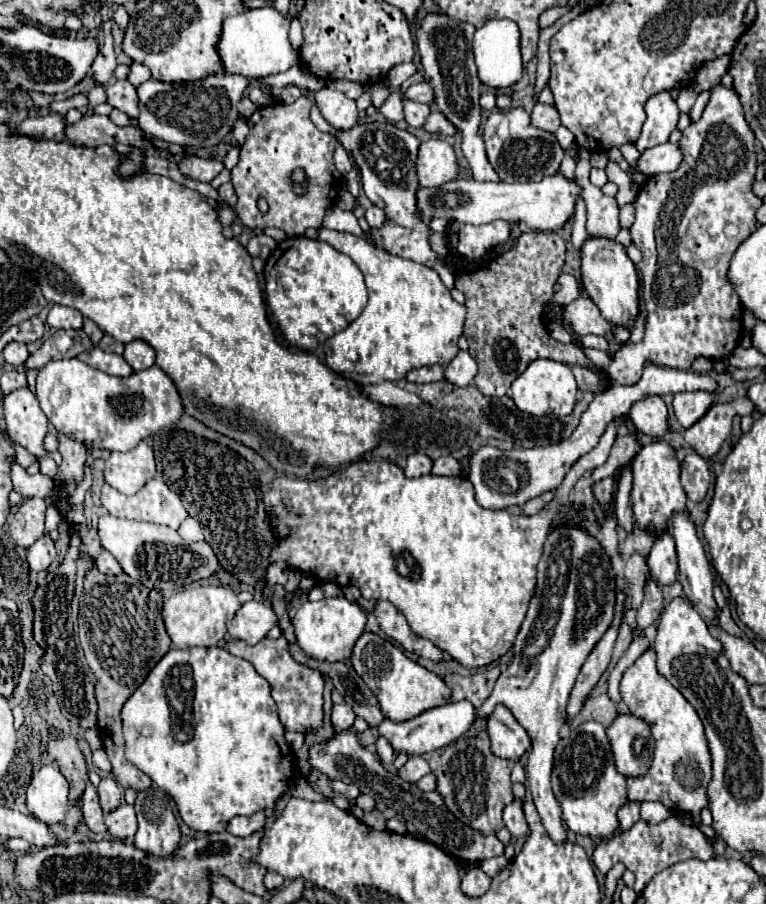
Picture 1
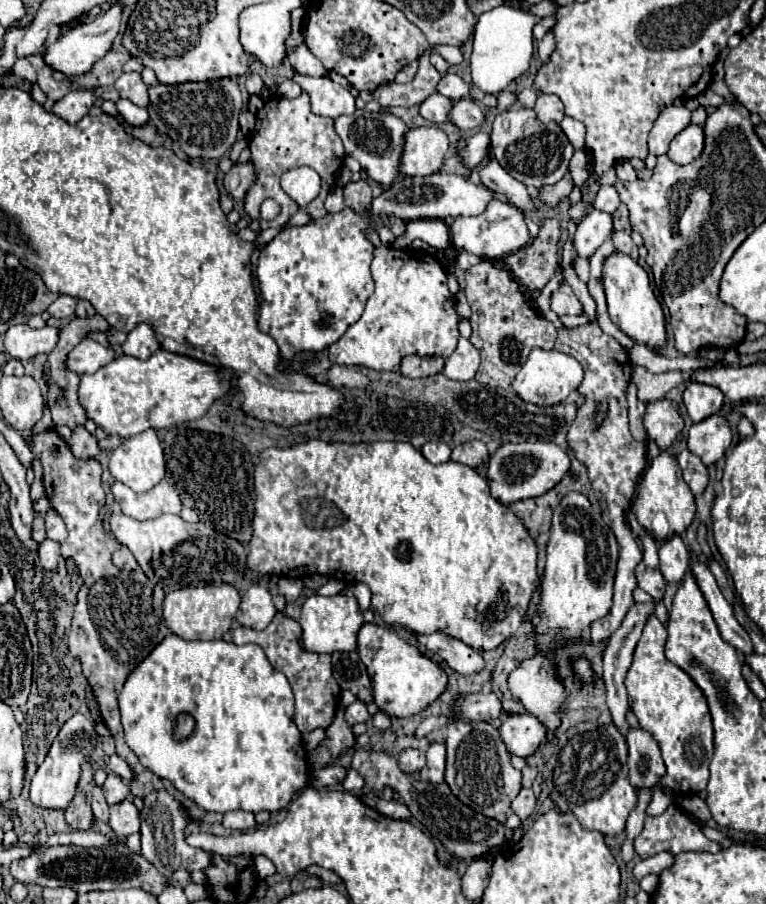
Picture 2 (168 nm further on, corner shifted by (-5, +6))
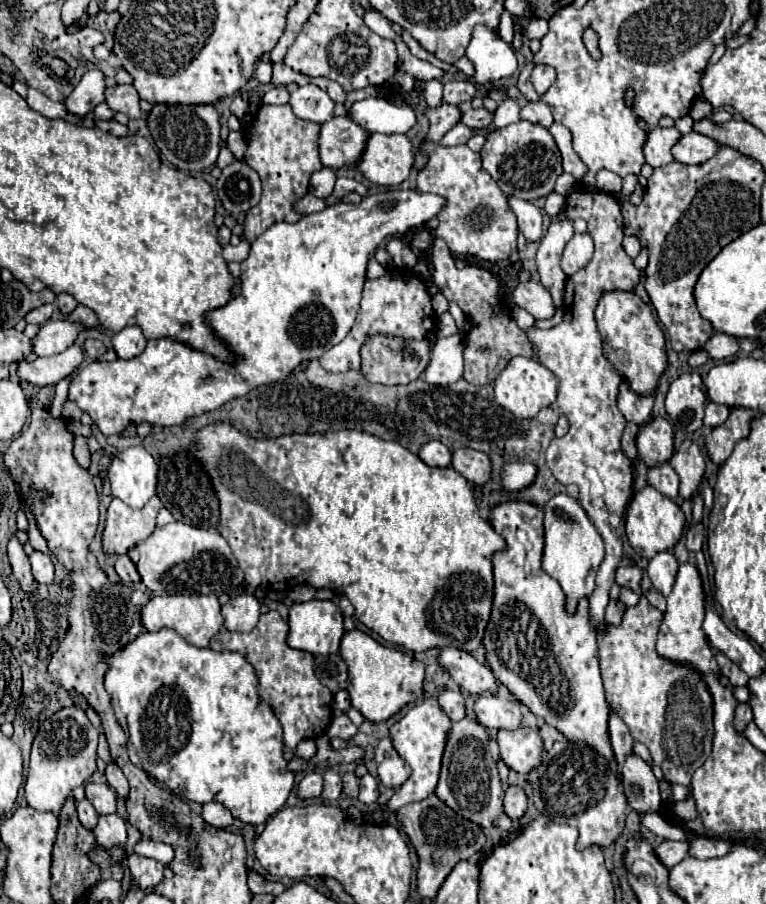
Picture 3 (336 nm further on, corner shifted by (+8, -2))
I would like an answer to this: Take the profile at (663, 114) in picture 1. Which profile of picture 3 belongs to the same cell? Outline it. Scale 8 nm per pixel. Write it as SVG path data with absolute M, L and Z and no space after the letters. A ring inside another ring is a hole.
M656 128L654 132L648 132L648 142L644 146L646 164L658 168L658 166L666 166L668 162L674 162L672 146L680 138L682 134L676 128Z

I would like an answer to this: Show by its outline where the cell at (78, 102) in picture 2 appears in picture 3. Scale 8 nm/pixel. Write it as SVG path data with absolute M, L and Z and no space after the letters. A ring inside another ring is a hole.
M88 70L64 104L68 112L82 118L104 102L104 90L106 90L106 76L100 70Z

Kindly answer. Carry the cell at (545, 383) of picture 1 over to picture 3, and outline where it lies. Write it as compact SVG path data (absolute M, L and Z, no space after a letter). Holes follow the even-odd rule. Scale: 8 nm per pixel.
M516 356L494 380L494 396L500 406L510 410L518 418L534 418L542 408L550 406L556 400L558 378L540 362L524 356Z

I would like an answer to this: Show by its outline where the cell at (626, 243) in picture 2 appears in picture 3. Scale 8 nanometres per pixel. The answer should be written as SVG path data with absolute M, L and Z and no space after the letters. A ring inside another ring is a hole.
M576 182L566 196L564 210L552 216L550 222L578 216L588 222L588 232L594 240L594 256L586 268L566 280L562 322L550 330L532 326L526 334L534 346L536 360L552 370L556 378L560 378L558 396L550 408L556 414L564 414L570 424L566 436L550 442L546 450L546 464L558 482L578 486L580 504L604 540L606 554L596 572L596 590L590 594L590 618L594 628L600 632L604 628L608 590L614 584L614 570L620 566L622 556L624 512L632 498L632 462L620 448L626 418L616 408L616 398L622 378L602 354L602 338L596 328L594 310L604 292L634 290L640 282L640 270L622 248L624 218L620 212L620 202L614 194L590 190L586 184Z

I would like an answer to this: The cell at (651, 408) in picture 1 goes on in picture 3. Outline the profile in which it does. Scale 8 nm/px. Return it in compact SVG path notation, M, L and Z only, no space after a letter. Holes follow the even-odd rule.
M652 418L648 424L640 426L636 446L638 446L638 458L648 468L668 462L674 454L672 424L664 418Z

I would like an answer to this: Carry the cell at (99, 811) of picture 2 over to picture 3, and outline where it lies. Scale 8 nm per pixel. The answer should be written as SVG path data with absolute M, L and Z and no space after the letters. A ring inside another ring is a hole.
M84 798L82 802L78 802L76 812L78 812L78 818L80 818L82 826L84 826L84 828L88 828L88 830L94 830L96 822L98 822L98 814L96 814L94 806L92 806L86 798Z

